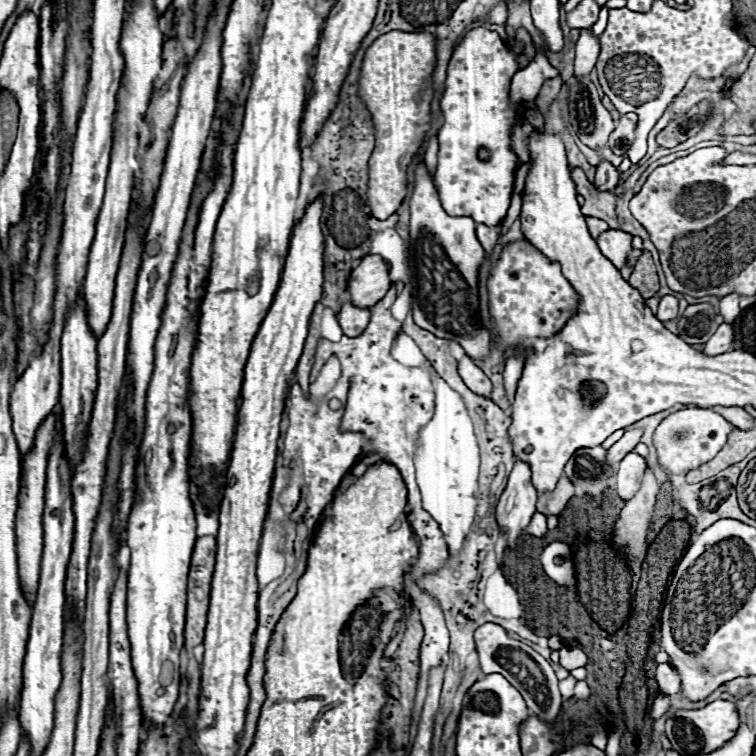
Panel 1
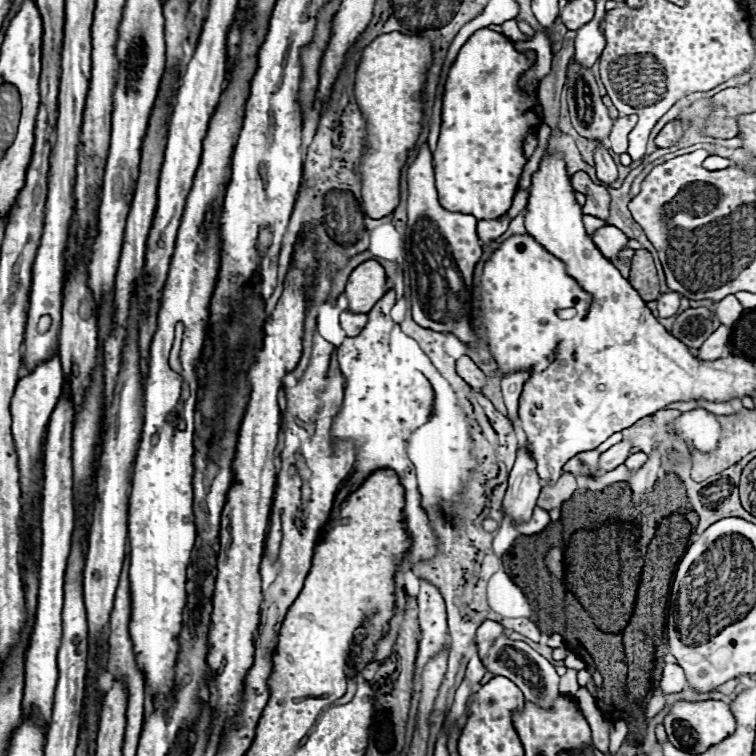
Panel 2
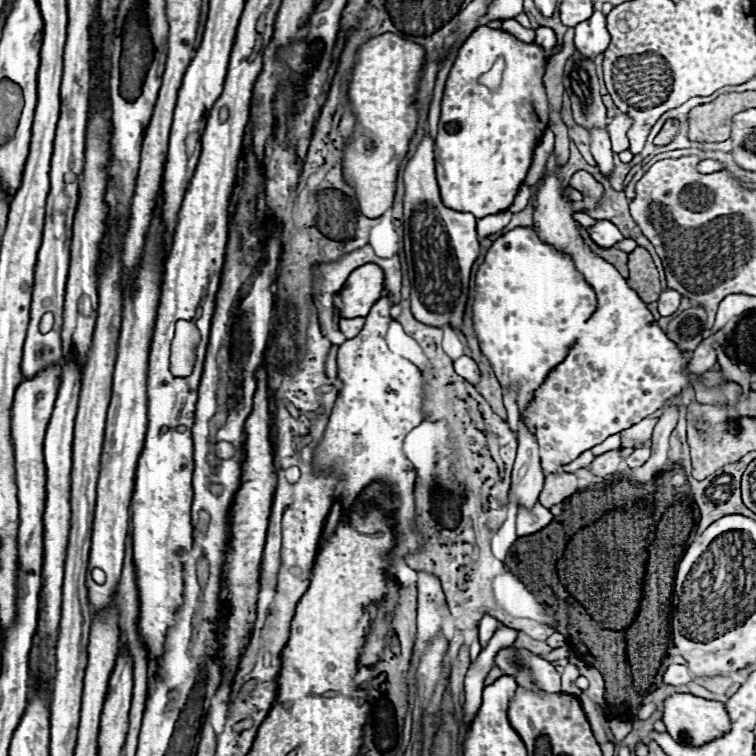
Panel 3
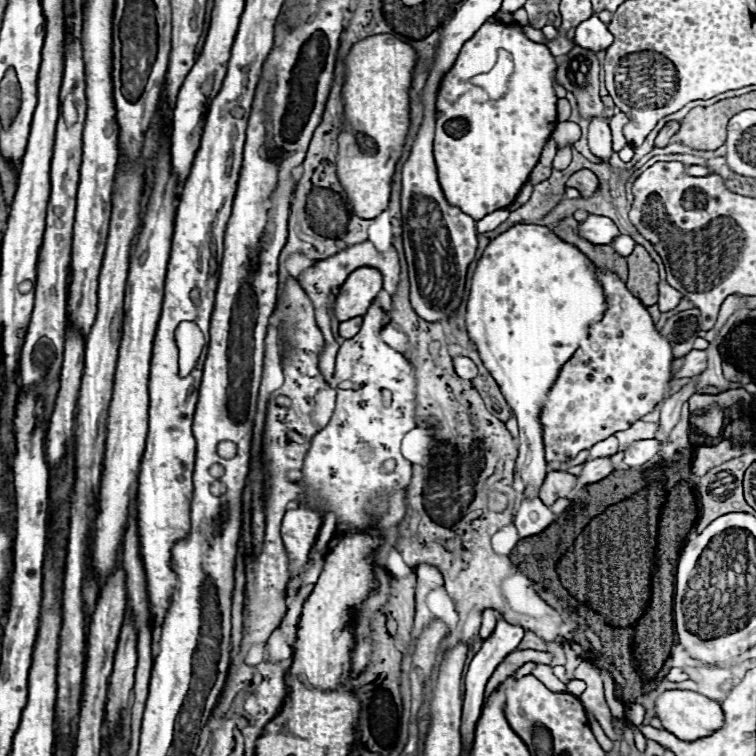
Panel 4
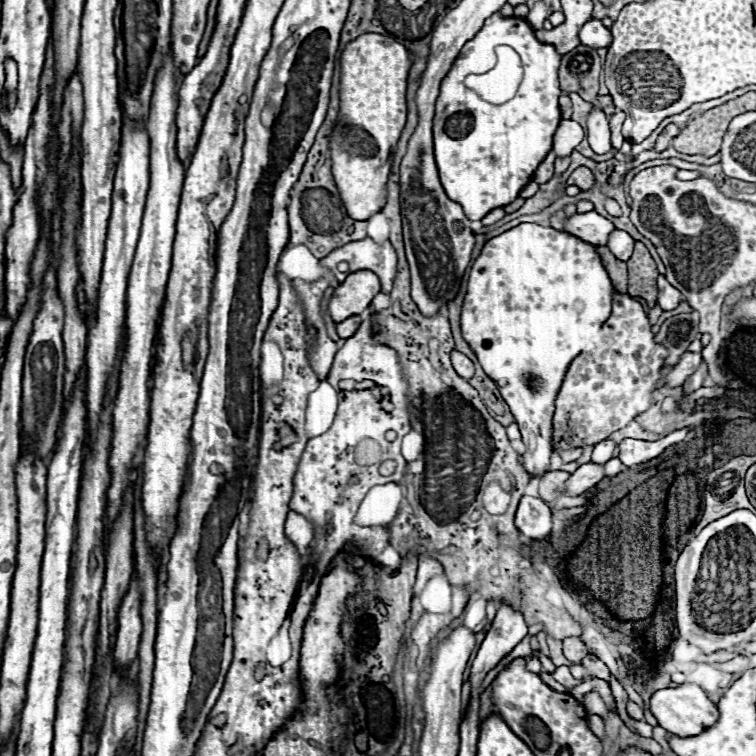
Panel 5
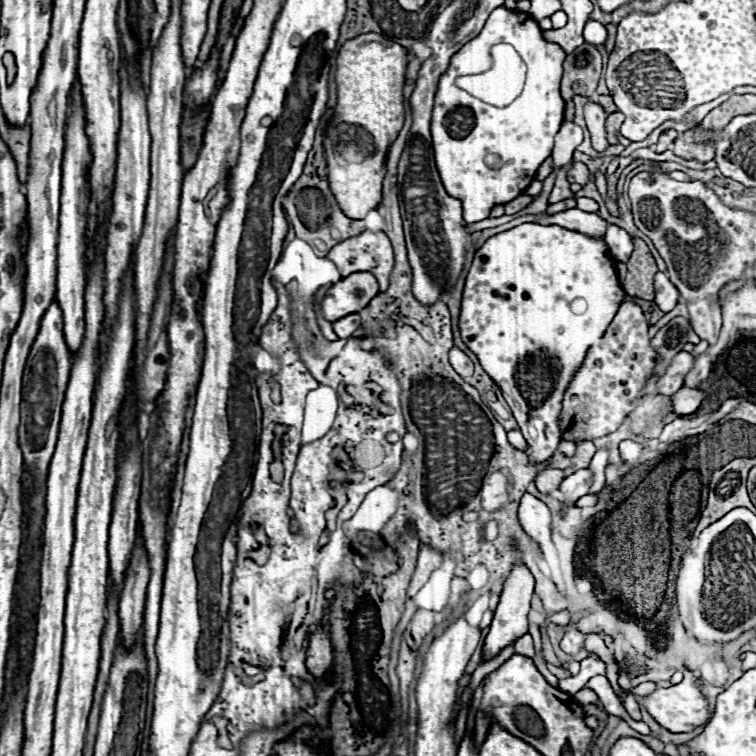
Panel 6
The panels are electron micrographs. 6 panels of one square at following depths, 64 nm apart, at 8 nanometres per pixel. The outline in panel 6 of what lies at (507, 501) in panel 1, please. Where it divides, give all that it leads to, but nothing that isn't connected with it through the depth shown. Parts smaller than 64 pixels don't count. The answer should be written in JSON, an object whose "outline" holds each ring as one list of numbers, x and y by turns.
{"outline":[[526,222,520,226,514,226,506,232,500,232,492,238,488,238,484,242,484,246,476,252,472,266,468,270,466,276,466,286,464,286,464,294,462,294,462,312,460,312,460,338,462,342,478,356,482,368,486,370,486,374,496,382,496,386,502,390,508,406,512,408,514,418,518,420,518,426,528,442,530,448,530,462,544,462,548,460,560,442,560,412,562,412,562,400,564,400,564,392,570,386,570,380,574,376,574,372,578,372,578,368,582,366,582,360,586,358,588,348,600,340,606,334,606,328,610,326,610,320,616,316,622,300,624,300,626,292,622,290,620,282,618,282,618,274,616,274,616,266,614,266,614,256,608,252,608,246,604,242,602,236,594,238,594,236,586,236,562,226,542,226,542,224,534,224,534,222]]}

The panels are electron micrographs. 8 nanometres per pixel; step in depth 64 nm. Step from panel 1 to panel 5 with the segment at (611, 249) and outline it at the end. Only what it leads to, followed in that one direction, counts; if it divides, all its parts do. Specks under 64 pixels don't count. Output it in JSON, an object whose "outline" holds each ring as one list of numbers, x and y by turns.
{"outline":[[586,212,586,214,572,214,564,220,564,230,590,242,596,246,604,246,608,240,608,234,614,230,614,224,600,216,598,212]]}

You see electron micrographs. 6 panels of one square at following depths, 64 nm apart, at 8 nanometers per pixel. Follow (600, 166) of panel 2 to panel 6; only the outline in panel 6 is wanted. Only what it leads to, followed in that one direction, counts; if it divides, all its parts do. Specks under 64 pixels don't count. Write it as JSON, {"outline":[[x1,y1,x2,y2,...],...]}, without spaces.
{"outline":[[588,102,584,106,584,116,586,116,586,124,588,124,588,130,592,134,592,144,602,150,608,146,606,142,606,112,600,104,596,102]]}

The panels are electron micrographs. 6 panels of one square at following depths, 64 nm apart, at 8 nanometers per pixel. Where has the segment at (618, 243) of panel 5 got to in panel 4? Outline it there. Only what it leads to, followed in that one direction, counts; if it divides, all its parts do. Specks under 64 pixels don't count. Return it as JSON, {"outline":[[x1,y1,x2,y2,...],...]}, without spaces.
{"outline":[[620,234,618,238,614,238,612,240,612,244,610,244,620,256,630,256,632,254,632,250,634,250,634,246,636,246,636,242,630,238,630,236,626,236,626,234]]}

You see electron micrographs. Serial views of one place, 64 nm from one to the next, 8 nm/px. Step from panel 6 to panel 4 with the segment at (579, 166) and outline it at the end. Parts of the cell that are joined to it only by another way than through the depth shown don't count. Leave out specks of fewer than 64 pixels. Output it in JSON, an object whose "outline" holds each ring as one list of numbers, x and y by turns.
{"outline":[[582,168,582,170,574,172,574,174,568,178,566,186,572,186,572,188,580,190,582,196,592,196,592,194,598,190,598,178,596,178,590,170]]}

